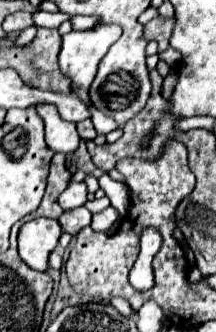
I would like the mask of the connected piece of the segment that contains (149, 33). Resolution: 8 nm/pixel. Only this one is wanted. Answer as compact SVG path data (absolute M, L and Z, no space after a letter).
M157 16L157 18L153 18L151 22L145 24L143 36L145 36L147 42L155 40L155 42L159 44L159 52L163 52L163 50L169 48L169 36L171 36L173 26L175 26L175 20L173 20L173 18Z

